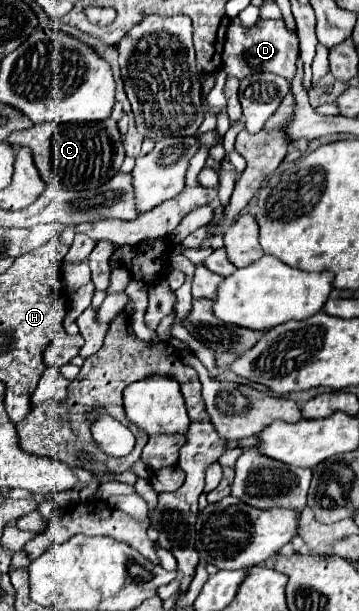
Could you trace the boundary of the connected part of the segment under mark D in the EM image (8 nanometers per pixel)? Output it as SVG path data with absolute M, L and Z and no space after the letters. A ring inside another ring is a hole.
M233 18L227 28L225 48L223 48L223 70L227 76L245 78L257 72L273 72L283 76L285 80L293 80L295 76L295 60L299 54L299 38L297 34L287 32L283 20L259 20L249 30L241 26L239 18Z

